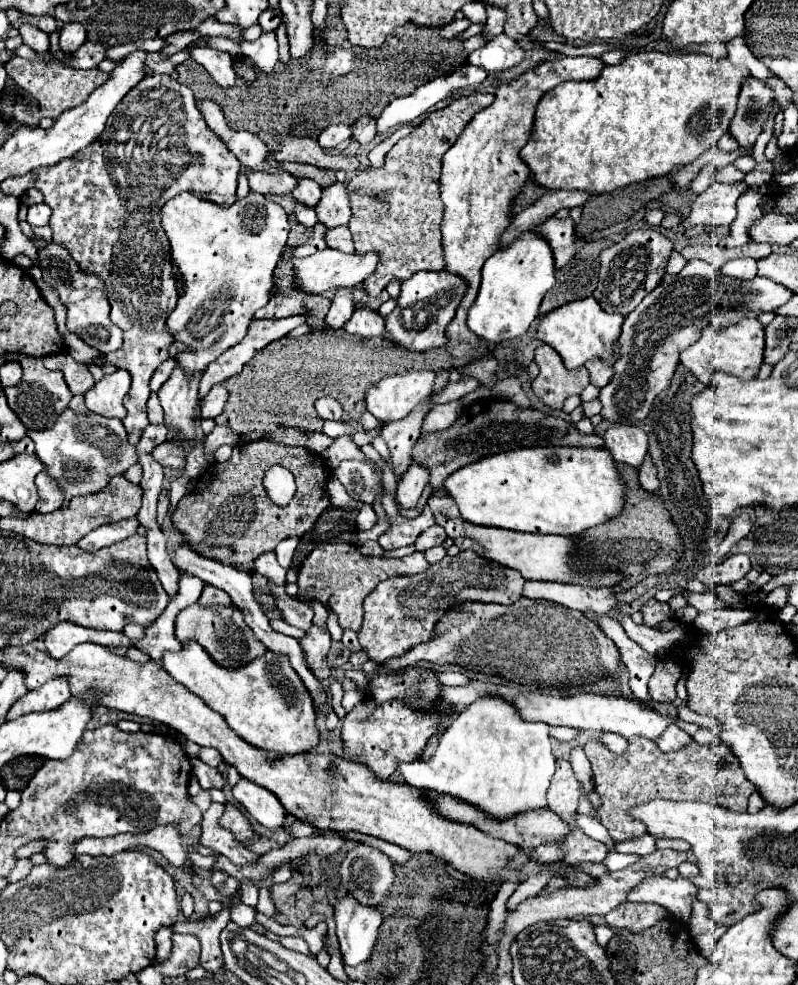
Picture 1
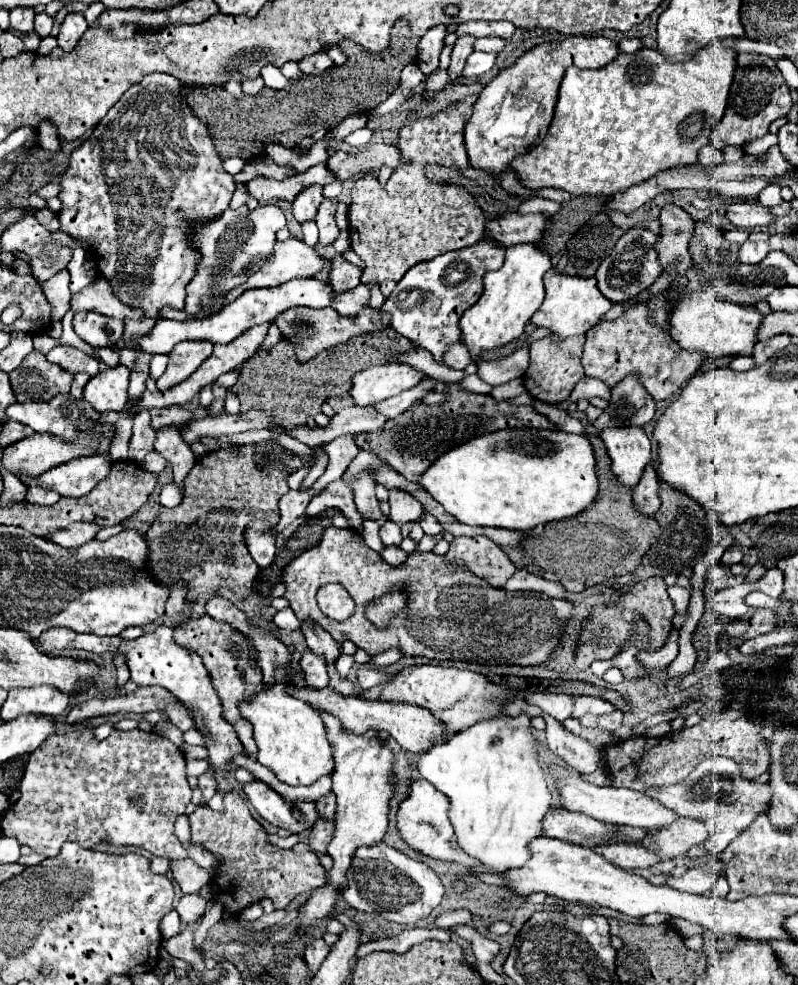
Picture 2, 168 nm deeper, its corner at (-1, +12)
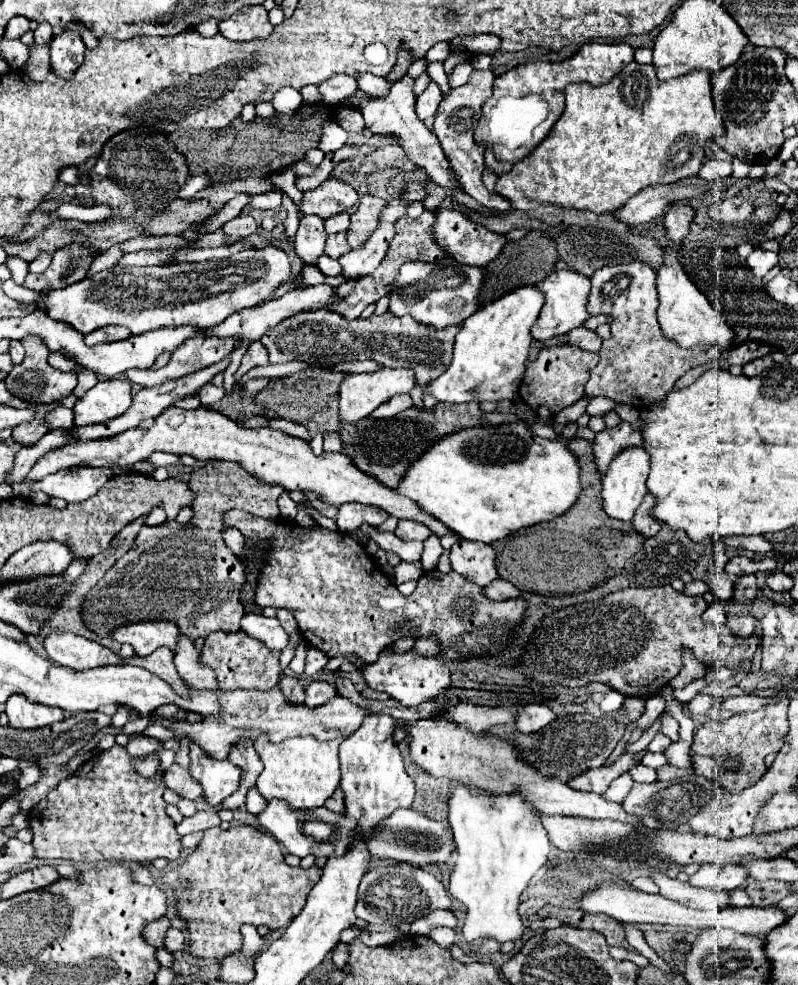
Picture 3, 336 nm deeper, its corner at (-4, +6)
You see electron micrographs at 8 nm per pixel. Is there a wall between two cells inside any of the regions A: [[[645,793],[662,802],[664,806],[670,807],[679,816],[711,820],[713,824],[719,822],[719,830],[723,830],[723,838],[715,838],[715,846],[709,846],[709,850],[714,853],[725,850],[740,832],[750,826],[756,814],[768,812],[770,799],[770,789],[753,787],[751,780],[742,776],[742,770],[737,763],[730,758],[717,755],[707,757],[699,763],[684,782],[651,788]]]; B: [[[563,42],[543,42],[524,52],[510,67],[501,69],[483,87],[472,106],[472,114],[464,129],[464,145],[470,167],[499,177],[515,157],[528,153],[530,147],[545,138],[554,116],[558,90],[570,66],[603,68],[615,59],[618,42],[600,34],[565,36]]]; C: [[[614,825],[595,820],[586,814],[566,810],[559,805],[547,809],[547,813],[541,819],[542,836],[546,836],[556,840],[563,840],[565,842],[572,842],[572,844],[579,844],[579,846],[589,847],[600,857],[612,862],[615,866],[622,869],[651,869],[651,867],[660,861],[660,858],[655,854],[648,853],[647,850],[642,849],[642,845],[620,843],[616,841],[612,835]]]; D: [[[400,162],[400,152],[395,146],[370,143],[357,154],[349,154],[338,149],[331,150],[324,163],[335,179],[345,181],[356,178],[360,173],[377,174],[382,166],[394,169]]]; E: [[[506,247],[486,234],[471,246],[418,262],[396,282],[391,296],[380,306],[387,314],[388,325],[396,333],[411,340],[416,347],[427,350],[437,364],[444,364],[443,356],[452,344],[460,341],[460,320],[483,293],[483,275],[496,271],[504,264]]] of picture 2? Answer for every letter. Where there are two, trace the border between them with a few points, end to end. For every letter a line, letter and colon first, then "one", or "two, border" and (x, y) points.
A: one
B: one
C: two, border (615, 841), (599, 842), (591, 848)
D: one
E: one

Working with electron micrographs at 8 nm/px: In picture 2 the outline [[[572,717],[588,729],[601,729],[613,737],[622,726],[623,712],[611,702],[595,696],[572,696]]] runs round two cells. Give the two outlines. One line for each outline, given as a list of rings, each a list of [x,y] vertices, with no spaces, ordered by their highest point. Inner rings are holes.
[[[572,696],[573,712],[572,717],[575,719],[581,718],[584,715],[601,716],[607,715],[618,707],[611,702],[595,696]]]
[[[618,709],[607,715],[594,716],[594,715],[584,715],[579,719],[581,725],[588,729],[601,729],[607,731],[613,737],[615,730],[622,726],[623,719],[622,710]]]

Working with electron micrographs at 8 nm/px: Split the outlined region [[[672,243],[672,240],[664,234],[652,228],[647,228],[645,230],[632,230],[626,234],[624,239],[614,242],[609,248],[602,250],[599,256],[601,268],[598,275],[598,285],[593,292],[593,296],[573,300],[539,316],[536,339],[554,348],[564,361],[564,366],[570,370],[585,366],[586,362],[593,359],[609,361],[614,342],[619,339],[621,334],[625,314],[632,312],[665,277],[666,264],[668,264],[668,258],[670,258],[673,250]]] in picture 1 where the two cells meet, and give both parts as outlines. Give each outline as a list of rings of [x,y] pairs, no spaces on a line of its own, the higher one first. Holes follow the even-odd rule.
[[[652,228],[632,230],[624,239],[602,250],[597,289],[593,295],[605,312],[632,312],[665,277],[666,264],[673,250],[672,240]]]
[[[593,295],[563,304],[555,310],[539,316],[538,319],[536,339],[554,348],[564,361],[564,366],[572,370],[585,366],[586,362],[593,359],[609,361],[614,342],[619,339],[621,334],[625,314],[605,312]]]

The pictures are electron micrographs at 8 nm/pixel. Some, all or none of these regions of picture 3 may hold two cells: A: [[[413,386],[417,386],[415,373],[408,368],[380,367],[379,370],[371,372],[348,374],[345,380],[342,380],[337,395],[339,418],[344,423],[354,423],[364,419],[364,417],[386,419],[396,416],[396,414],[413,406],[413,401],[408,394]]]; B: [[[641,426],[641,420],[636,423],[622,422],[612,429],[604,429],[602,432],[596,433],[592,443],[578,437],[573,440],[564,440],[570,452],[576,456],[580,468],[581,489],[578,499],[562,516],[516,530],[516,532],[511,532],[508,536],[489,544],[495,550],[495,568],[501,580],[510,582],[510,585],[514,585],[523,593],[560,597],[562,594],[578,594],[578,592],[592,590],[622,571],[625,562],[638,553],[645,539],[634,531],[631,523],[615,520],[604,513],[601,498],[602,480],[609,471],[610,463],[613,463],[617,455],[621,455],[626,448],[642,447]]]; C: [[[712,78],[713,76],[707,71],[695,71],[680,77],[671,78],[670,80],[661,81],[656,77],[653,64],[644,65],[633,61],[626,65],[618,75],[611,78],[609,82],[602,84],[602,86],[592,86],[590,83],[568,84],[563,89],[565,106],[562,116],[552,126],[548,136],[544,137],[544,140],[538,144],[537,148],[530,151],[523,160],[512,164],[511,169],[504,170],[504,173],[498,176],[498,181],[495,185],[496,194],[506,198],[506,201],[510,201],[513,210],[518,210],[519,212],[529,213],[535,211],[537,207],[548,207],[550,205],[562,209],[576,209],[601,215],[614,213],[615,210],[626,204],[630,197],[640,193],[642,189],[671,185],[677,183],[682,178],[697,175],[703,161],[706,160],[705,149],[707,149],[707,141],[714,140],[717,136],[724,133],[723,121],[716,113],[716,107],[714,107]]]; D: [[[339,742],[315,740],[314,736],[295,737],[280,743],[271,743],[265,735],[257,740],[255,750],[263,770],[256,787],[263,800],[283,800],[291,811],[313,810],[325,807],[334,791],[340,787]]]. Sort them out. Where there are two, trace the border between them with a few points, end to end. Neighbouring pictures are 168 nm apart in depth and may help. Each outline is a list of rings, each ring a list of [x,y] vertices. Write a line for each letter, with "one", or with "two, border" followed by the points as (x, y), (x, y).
A: two, border (407, 393), (397, 393), (390, 397), (369, 416)
B: two, border (591, 443), (590, 452), (593, 456), (594, 467), (602, 477)
C: one
D: one

